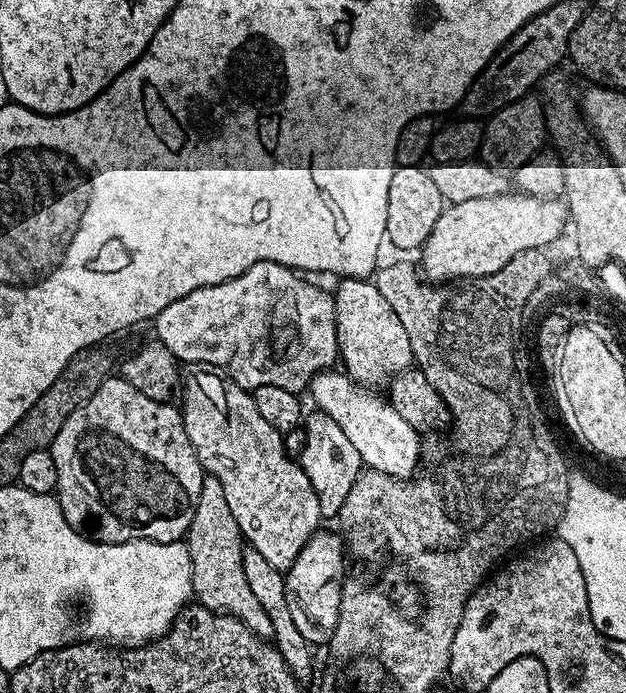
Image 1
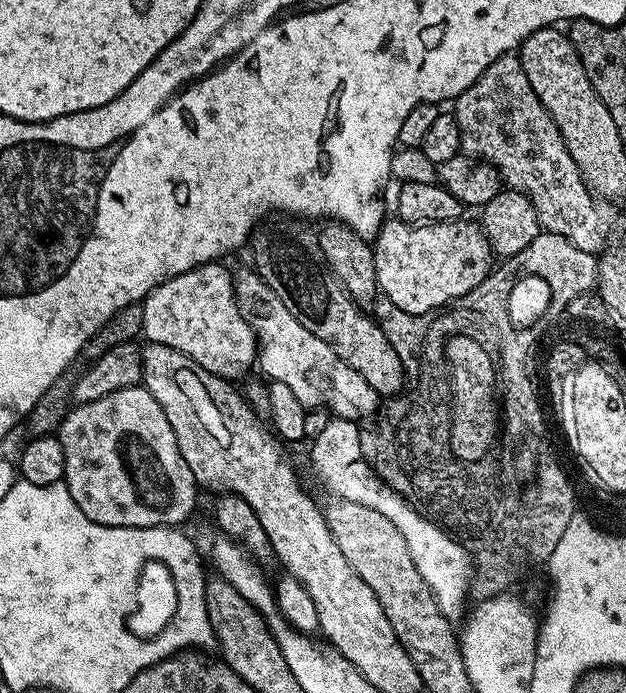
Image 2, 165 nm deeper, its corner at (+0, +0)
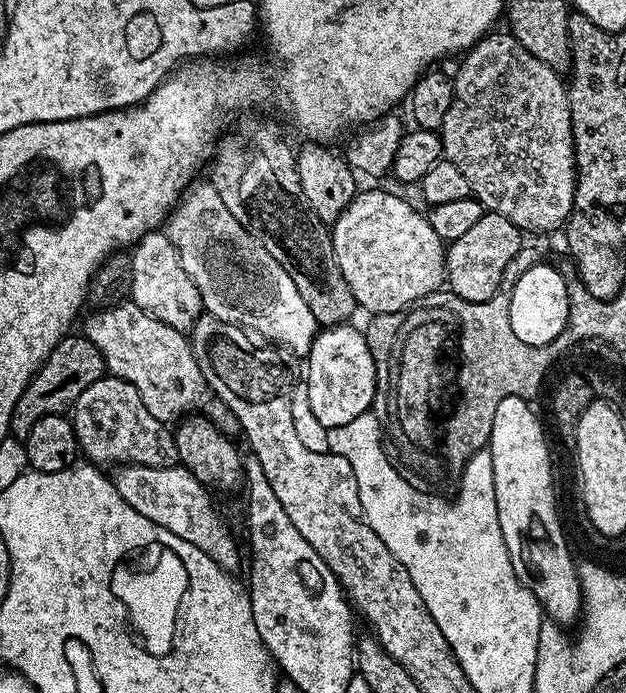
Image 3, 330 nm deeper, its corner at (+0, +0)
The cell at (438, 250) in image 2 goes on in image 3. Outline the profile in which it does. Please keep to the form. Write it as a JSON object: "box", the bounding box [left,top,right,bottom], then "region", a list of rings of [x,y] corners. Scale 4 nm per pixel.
{"box":[330,191,445,314],"region":[[[357,191],[350,206],[346,206],[344,213],[331,225],[330,231],[338,270],[342,270],[342,278],[346,278],[346,286],[350,286],[357,305],[365,308],[368,314],[403,312],[445,283],[445,241],[434,234],[434,226],[430,226],[423,211],[415,212],[402,197],[392,192]]]}

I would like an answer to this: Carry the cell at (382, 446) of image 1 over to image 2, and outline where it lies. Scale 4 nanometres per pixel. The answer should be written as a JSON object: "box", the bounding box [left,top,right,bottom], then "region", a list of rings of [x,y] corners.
{"box":[234,266,378,422],"region":[[[248,266],[235,269],[234,287],[240,313],[256,338],[258,368],[268,375],[269,381],[283,382],[305,410],[320,410],[327,406],[333,417],[344,422],[360,422],[363,416],[371,417],[377,411],[378,393],[368,385],[366,378],[362,378],[358,370],[346,366],[346,362],[342,362],[322,338],[314,338],[314,334],[310,334],[310,330],[306,330],[286,306],[282,306],[282,298],[270,290],[259,272]]]}

